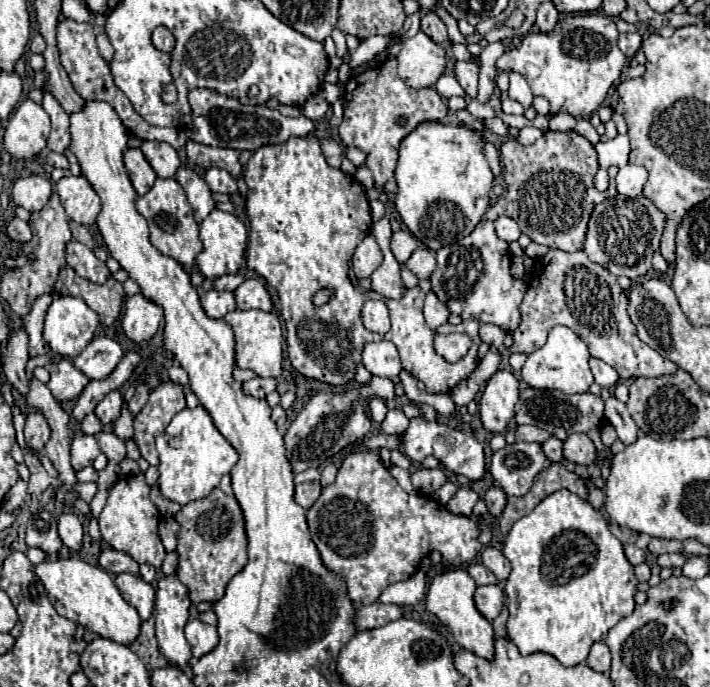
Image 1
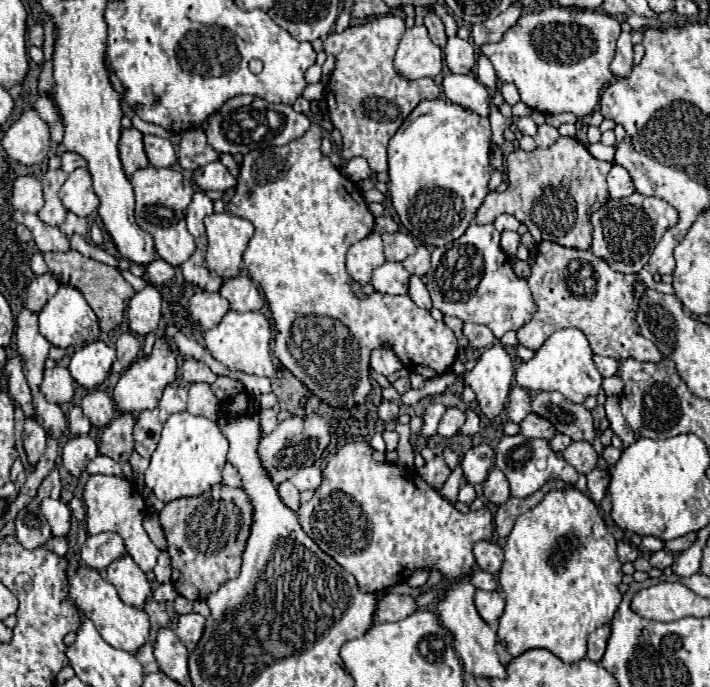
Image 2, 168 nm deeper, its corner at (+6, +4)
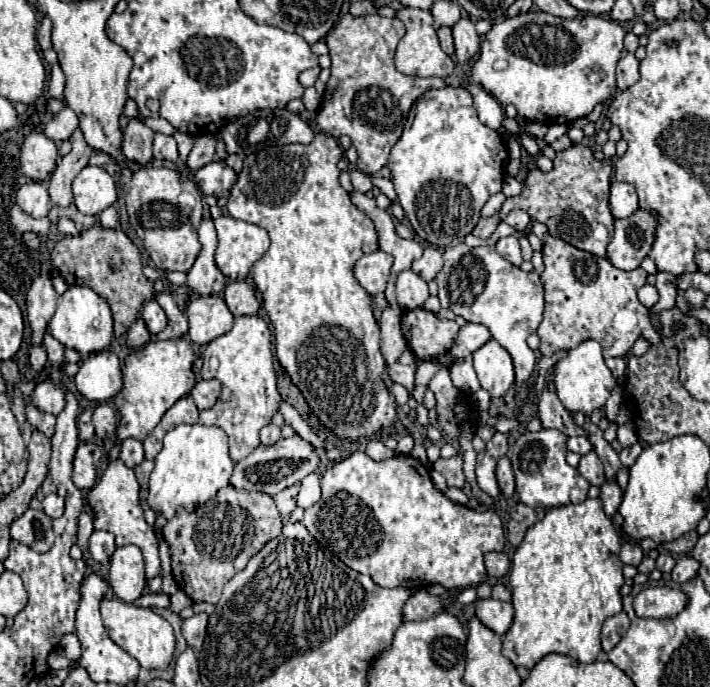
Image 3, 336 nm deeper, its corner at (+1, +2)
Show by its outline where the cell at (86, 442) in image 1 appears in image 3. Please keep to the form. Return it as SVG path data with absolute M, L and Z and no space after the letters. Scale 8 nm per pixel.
M81 442L73 460L73 482L81 490L89 490L97 480L97 466L101 462L101 448L95 442Z

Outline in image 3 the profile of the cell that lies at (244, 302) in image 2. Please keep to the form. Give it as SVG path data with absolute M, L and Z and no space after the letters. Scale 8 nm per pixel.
M231 282L225 288L223 298L225 298L229 310L233 312L233 316L257 314L261 308L261 302L257 300L255 288L251 288L247 282Z

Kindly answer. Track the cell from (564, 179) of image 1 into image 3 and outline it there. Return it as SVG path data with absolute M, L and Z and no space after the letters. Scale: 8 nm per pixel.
M573 144L567 150L557 152L553 158L553 170L543 172L539 168L527 170L527 178L523 182L523 190L517 196L505 200L501 210L489 218L481 218L475 226L473 234L479 238L489 238L497 224L513 210L525 210L531 220L537 220L547 226L547 232L555 238L569 242L571 246L591 252L595 256L605 256L605 248L609 244L613 216L609 208L609 186L611 186L613 168L609 162L599 162L593 158L593 152L587 146Z

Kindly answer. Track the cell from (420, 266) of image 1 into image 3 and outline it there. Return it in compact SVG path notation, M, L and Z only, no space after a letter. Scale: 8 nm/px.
M427 246L427 248L423 250L423 256L413 262L411 270L413 270L415 274L419 274L425 282L429 282L429 280L433 280L433 278L437 276L437 272L441 270L441 266L443 266L441 252L439 252L437 248L433 248L433 246Z

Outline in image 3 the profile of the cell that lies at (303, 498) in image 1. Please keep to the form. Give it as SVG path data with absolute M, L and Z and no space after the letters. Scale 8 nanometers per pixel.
M299 484L297 486L291 486L291 488L285 488L283 492L279 492L273 500L277 504L277 508L281 510L281 514L285 518L289 518L289 514L297 508L297 492L299 492Z

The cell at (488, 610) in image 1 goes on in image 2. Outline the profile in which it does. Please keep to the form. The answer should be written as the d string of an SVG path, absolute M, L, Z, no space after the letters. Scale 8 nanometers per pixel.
M478 590L476 596L474 596L474 604L476 604L476 610L478 614L484 618L484 622L488 622L490 626L496 626L498 618L502 616L504 612L504 596L494 590L494 592L484 592L484 590Z

